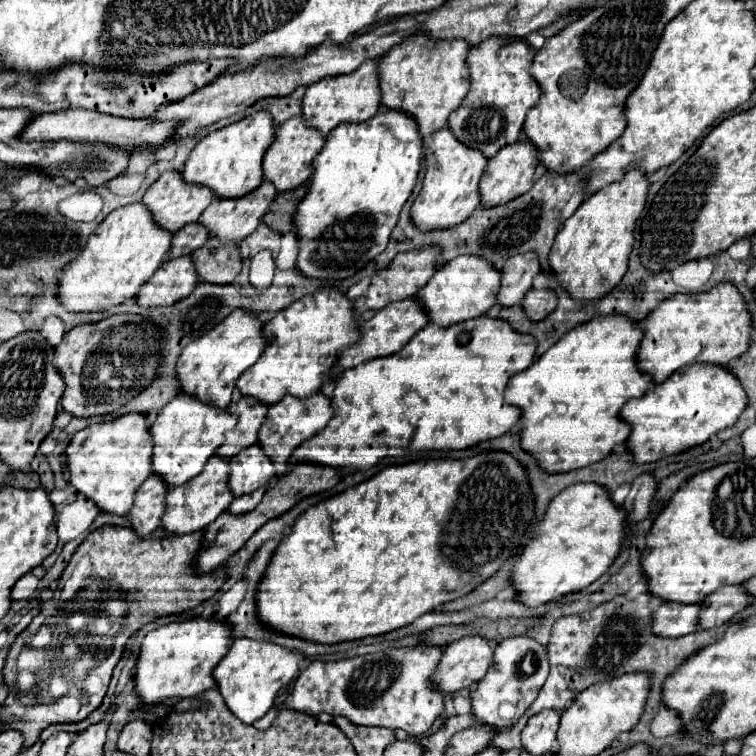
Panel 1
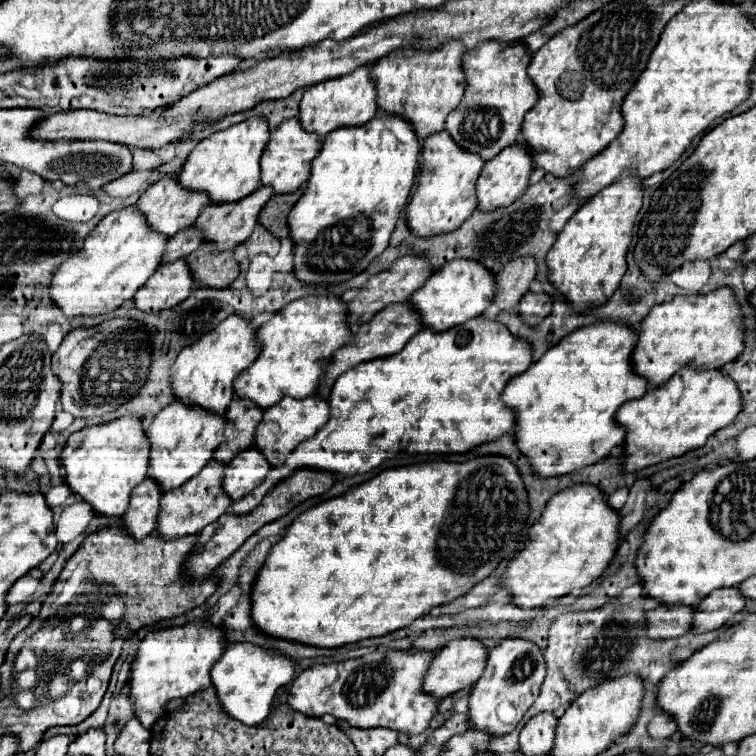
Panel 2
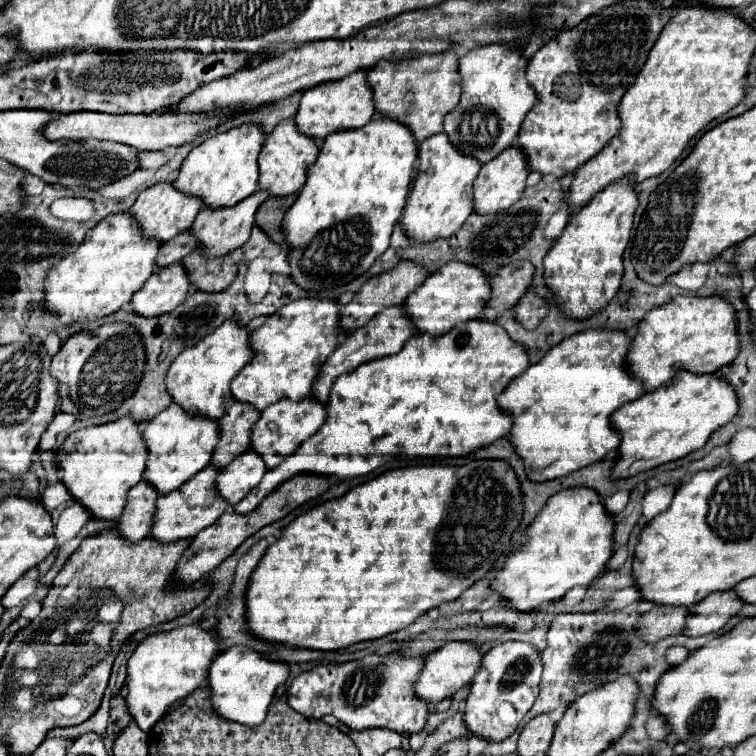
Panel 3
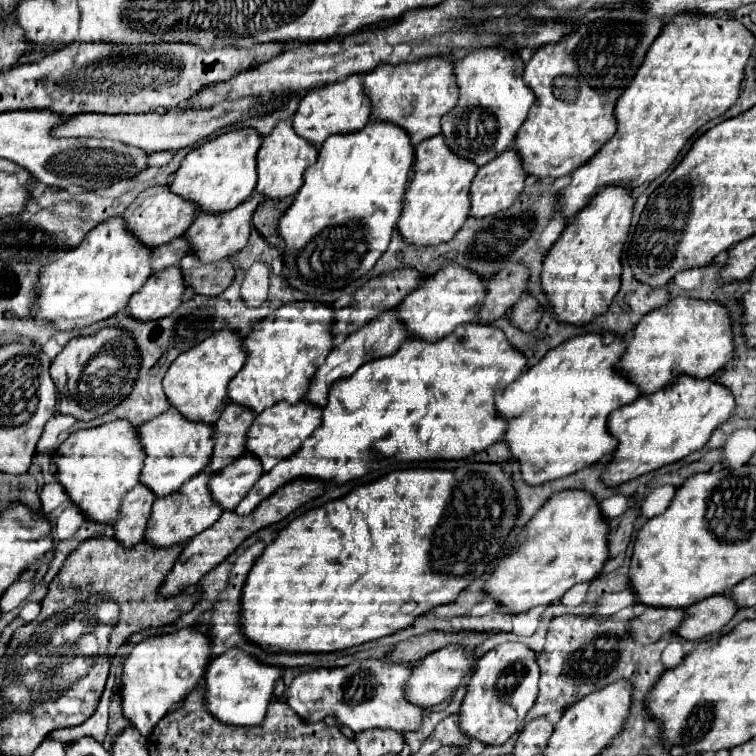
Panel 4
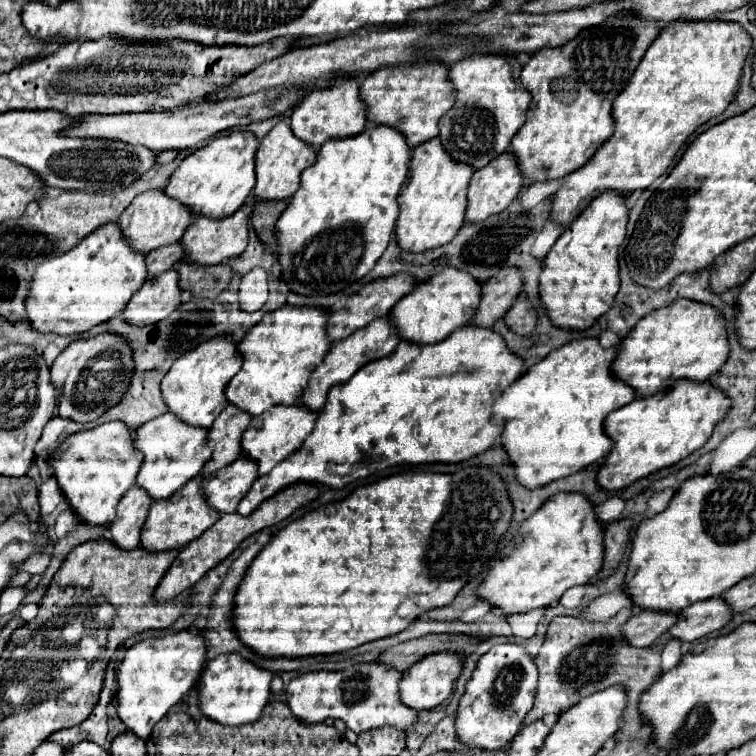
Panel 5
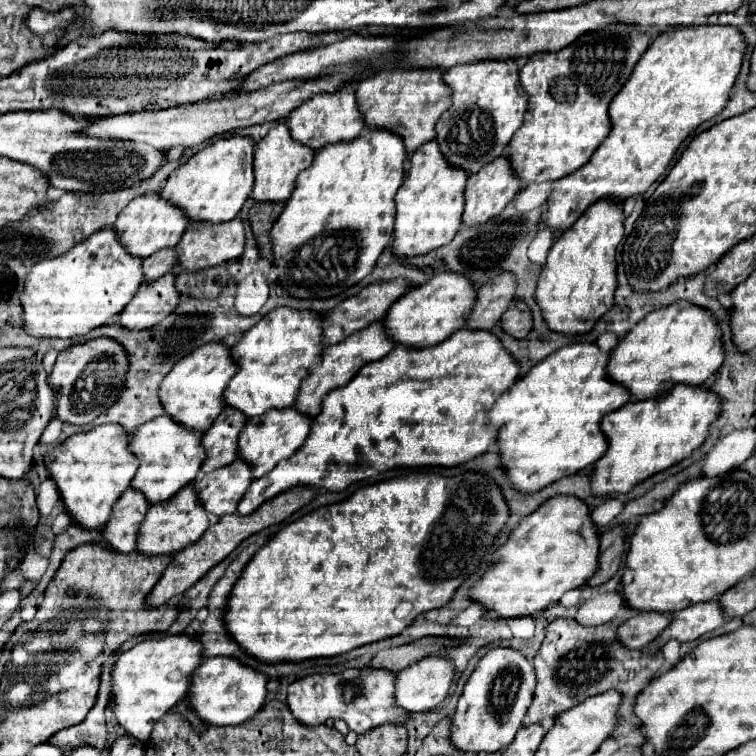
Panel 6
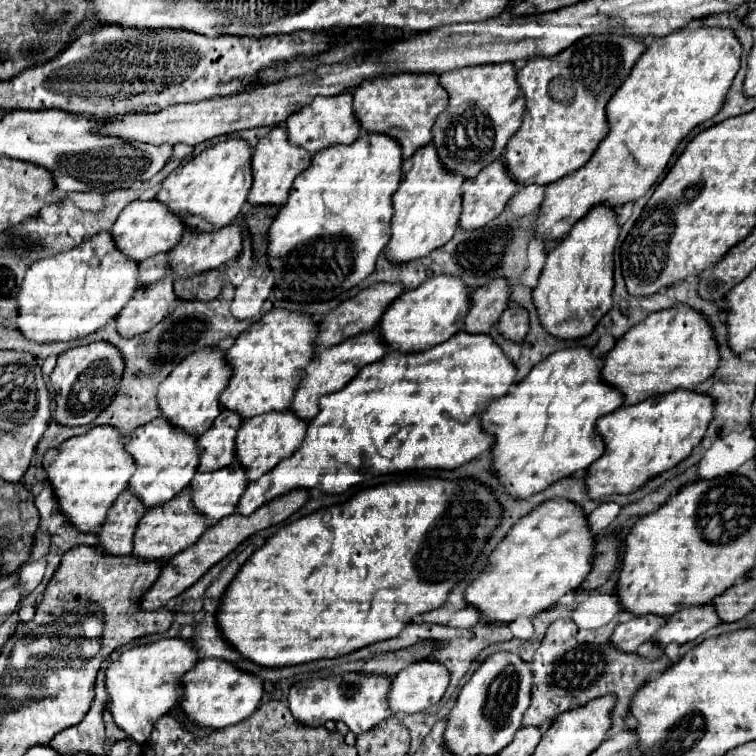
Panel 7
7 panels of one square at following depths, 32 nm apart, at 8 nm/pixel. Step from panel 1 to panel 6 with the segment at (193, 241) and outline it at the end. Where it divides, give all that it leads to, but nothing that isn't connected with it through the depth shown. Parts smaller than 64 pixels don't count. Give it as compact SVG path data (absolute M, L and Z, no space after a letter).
M164 248L148 258L144 258L144 282L154 282L164 274L172 272L170 268L176 264L176 250Z

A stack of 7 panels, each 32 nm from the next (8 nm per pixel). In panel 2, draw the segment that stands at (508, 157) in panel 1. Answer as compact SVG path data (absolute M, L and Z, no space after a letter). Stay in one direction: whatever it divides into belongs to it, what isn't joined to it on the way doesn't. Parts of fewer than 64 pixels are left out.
M514 144L504 148L498 156L488 160L476 180L476 196L478 196L478 210L492 212L496 208L504 208L516 202L528 188L528 178L532 174L532 156L526 152L522 144Z

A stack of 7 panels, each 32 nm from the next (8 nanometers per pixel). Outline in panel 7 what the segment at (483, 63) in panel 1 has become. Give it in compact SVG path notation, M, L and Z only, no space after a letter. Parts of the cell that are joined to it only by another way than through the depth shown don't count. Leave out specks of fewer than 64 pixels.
M510 62L486 64L446 72L438 80L448 92L450 102L432 126L432 144L448 172L456 172L464 176L464 180L470 180L478 176L482 168L502 158L504 146L522 124L524 96L516 86L516 70Z

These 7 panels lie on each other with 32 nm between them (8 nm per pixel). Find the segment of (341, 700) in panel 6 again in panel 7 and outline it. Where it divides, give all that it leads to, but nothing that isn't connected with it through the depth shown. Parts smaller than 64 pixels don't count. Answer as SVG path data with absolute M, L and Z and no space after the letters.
M344 674L334 678L312 678L302 682L300 686L290 688L290 712L292 716L306 726L324 726L324 722L344 722L350 732L362 734L372 726L380 724L388 716L392 716L386 694L390 688L388 676L364 676L364 674Z

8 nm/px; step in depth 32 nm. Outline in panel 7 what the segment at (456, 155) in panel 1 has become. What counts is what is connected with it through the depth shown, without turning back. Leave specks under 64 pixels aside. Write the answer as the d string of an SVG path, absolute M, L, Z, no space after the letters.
M432 144L422 146L410 162L410 172L406 172L398 192L392 196L392 232L390 242L384 248L384 256L392 264L424 258L432 250L446 244L458 230L458 218L462 210L460 186L464 184L464 178L444 170Z

